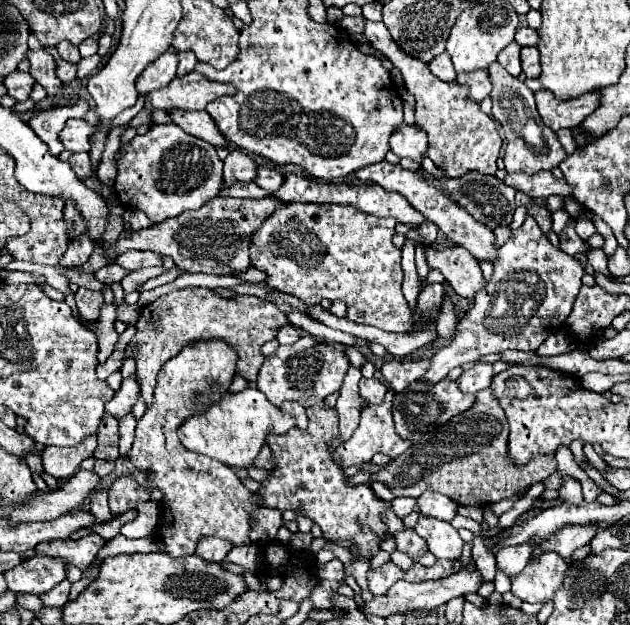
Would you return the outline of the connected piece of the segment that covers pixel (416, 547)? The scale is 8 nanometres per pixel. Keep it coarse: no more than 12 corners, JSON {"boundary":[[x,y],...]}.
{"boundary":[[413,530],[397,532],[397,550],[413,562],[427,552],[427,544]]}

